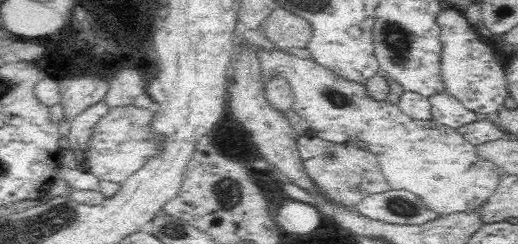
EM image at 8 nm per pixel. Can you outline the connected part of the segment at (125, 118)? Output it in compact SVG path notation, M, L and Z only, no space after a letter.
M131 106L124 108L112 108L100 118L100 122L94 126L94 132L89 140L90 164L85 164L84 168L100 180L110 180L110 182L120 182L124 176L130 175L142 166L146 160L146 155L153 152L153 146L149 144L149 121L150 113L148 109L140 109Z

